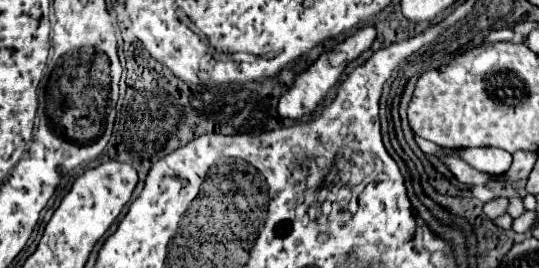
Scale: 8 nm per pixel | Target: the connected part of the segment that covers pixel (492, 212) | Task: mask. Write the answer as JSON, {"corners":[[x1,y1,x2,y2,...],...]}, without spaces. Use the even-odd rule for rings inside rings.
{"corners":[[492,199,484,205,484,213,490,217,490,219,496,219,496,217,502,217,506,215,508,211,508,199]]}

